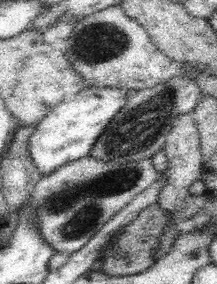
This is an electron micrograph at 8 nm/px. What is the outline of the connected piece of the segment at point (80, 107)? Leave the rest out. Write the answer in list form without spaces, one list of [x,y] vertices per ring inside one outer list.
[[[88,86],[75,93],[71,100],[57,104],[35,125],[29,138],[29,152],[41,174],[55,172],[59,166],[90,154],[98,136],[127,102],[127,91],[120,88]]]

